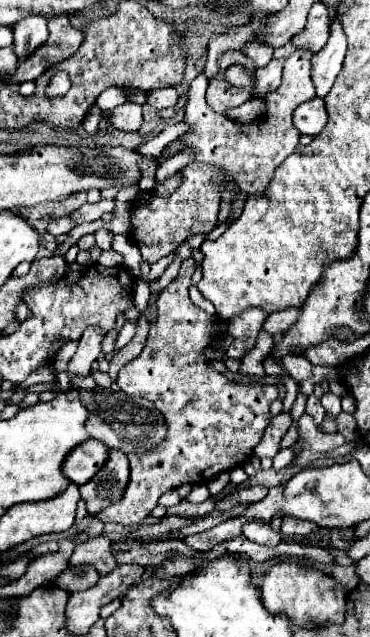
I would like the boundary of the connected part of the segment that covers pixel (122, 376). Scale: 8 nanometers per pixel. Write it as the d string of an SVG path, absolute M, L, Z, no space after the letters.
M193 258L183 260L179 276L171 284L167 284L159 294L157 322L151 324L147 346L143 348L139 358L125 364L117 374L117 384L125 394L153 400L157 410L167 420L167 438L151 452L129 454L131 480L127 484L127 492L121 502L111 504L109 508L97 514L101 522L119 522L125 526L137 526L149 516L149 512L157 506L157 500L161 498L161 494L165 494L167 490L175 490L183 484L207 484L221 472L243 466L249 460L253 448L261 442L265 428L269 426L269 420L271 420L269 406L273 400L279 398L277 386L271 386L271 384L241 386L241 384L229 382L223 374L211 370L209 362L203 356L203 350L217 336L217 328L215 328L215 320L207 312L197 308L189 298L187 290L191 286L193 272L195 272L195 260Z

